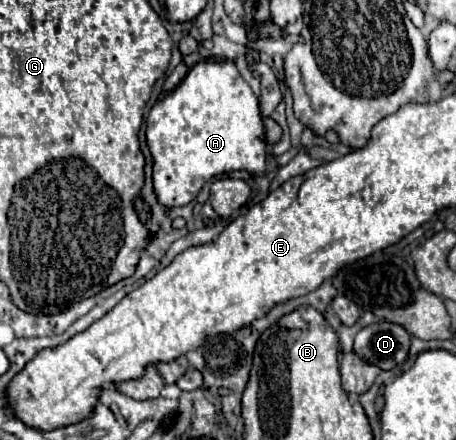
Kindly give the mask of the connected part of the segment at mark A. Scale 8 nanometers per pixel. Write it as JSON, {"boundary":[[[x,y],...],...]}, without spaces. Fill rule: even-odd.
{"boundary":[[[199,62],[173,94],[167,94],[151,108],[147,118],[147,144],[155,160],[153,186],[159,202],[165,206],[189,204],[205,182],[233,170],[247,170],[255,178],[261,178],[265,174],[265,126],[261,120],[259,96],[241,78],[233,62]]]}

